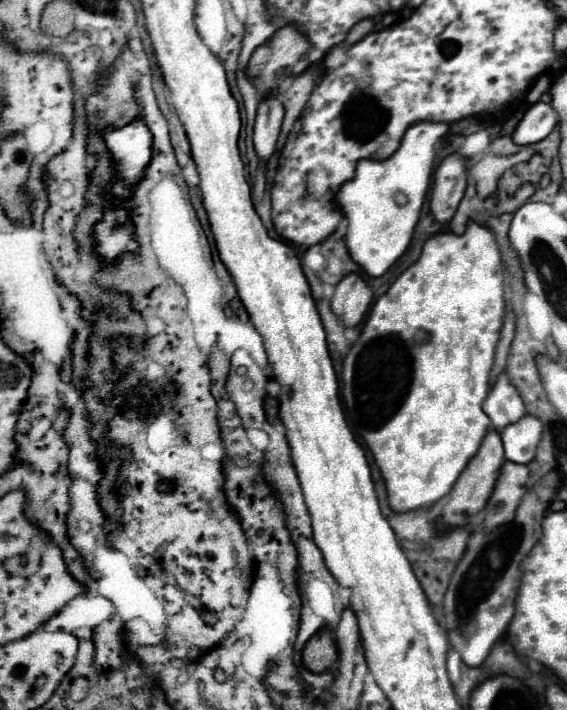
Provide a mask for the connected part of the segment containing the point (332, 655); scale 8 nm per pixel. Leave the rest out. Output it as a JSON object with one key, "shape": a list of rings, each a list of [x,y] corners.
{"shape":[[[328,628],[316,632],[302,650],[302,664],[314,674],[326,672],[332,668],[332,664],[336,664],[336,660],[338,650],[334,650],[334,636],[328,632]]]}

